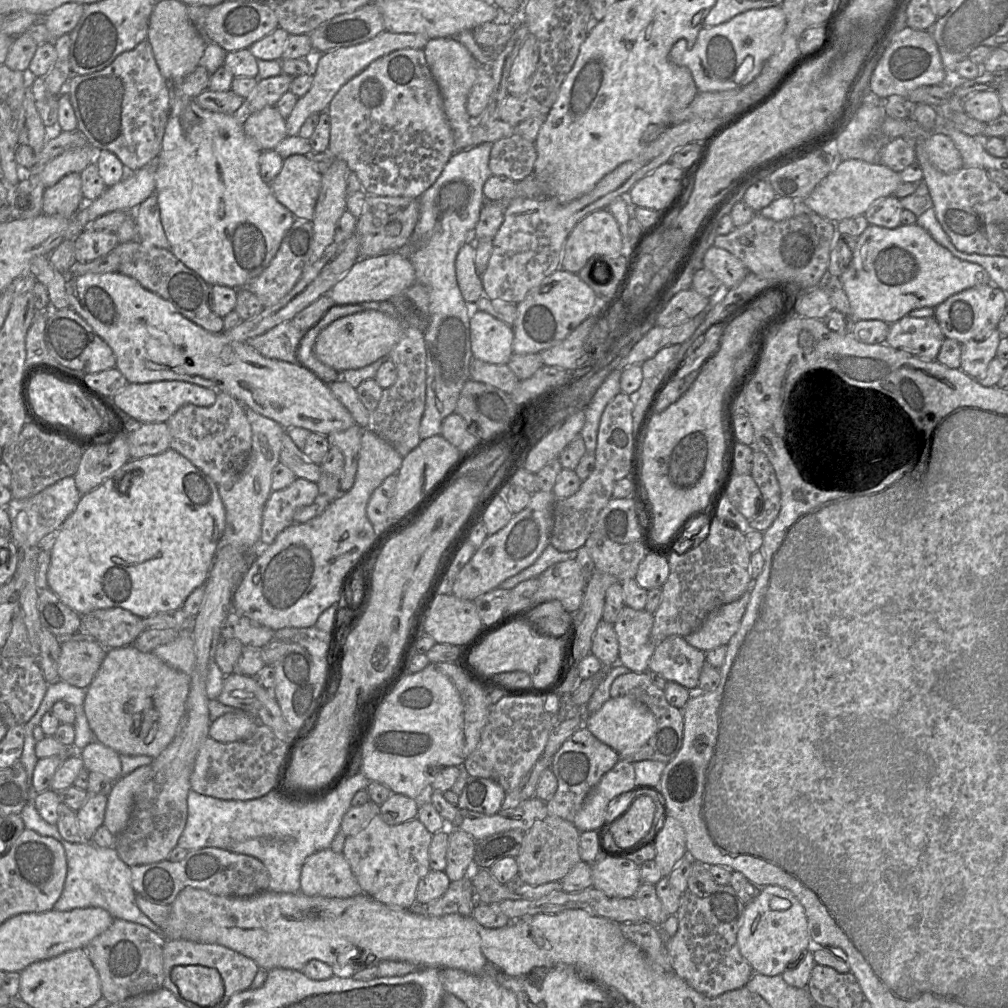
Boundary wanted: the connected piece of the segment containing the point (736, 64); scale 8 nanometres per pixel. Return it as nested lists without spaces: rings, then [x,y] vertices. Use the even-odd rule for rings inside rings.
[[[781,6],[751,9],[717,26],[703,27],[692,48],[688,48],[687,40],[679,39],[669,52],[669,60],[690,70],[700,92],[741,88],[760,74],[764,63],[779,46],[785,27],[786,17]]]

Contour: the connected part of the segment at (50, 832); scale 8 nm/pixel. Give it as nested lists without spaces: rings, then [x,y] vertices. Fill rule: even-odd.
[[[33,802],[28,803],[21,812],[25,828],[42,836],[57,840],[64,848],[67,860],[67,876],[63,891],[54,904],[54,911],[71,911],[77,908],[103,908],[114,919],[137,923],[158,932],[158,927],[139,909],[136,893],[131,882],[131,867],[119,857],[114,847],[102,848],[92,842],[71,843],[62,838],[56,825],[47,823],[36,810]]]

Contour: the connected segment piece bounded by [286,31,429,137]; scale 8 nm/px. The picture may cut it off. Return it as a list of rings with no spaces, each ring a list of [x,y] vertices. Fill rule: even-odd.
[[[382,31],[362,44],[320,54],[314,61],[314,76],[310,90],[303,97],[298,98],[291,114],[286,118],[287,136],[297,136],[303,123],[309,116],[326,111],[337,92],[373,61],[401,49],[424,49],[428,41],[429,39],[421,34]]]

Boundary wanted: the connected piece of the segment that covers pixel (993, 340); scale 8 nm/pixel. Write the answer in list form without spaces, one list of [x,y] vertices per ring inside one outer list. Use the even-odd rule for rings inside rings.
[[[994,329],[985,340],[969,340],[961,344],[960,369],[972,378],[983,377],[989,363],[996,357],[997,348],[1002,335],[998,329]]]

